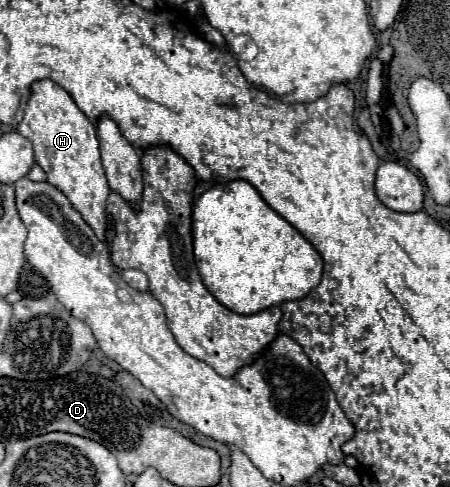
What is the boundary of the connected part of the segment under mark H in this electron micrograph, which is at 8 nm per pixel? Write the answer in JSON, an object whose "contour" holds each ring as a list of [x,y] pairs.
{"contour":[[[40,79],[30,85],[30,99],[26,103],[24,119],[16,131],[32,141],[36,163],[46,171],[48,183],[58,187],[94,229],[96,237],[104,241],[106,231],[106,199],[110,187],[100,161],[96,125],[78,109],[66,89],[50,79]]]}

